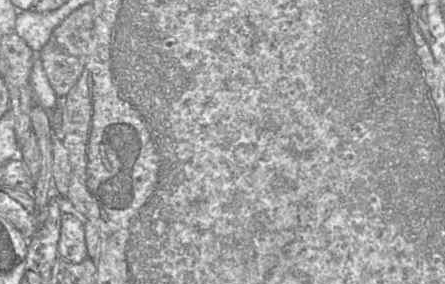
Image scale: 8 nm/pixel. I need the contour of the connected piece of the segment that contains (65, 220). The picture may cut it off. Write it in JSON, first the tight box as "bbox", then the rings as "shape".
{"bbox":[57,214,88,263],"shape":[[[62,214],[57,252],[72,263],[81,263],[88,258],[84,218],[81,215]]]}

